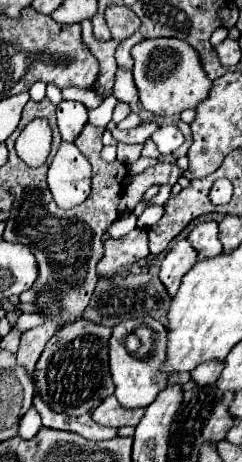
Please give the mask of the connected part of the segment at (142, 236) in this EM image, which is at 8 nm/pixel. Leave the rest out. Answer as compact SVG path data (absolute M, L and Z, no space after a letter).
M136 229L130 231L122 239L108 239L104 241L104 257L96 265L98 279L110 277L120 267L130 265L142 257L146 257L148 251L148 231Z

